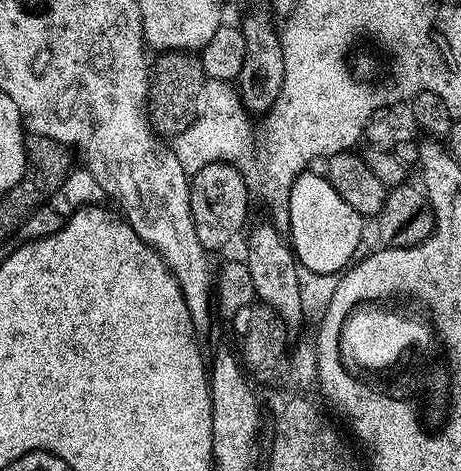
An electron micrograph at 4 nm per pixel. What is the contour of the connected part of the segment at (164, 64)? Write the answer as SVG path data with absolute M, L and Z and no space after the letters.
M162 52L155 58L148 77L148 119L161 137L175 138L190 130L200 115L206 77L199 55L191 52Z

